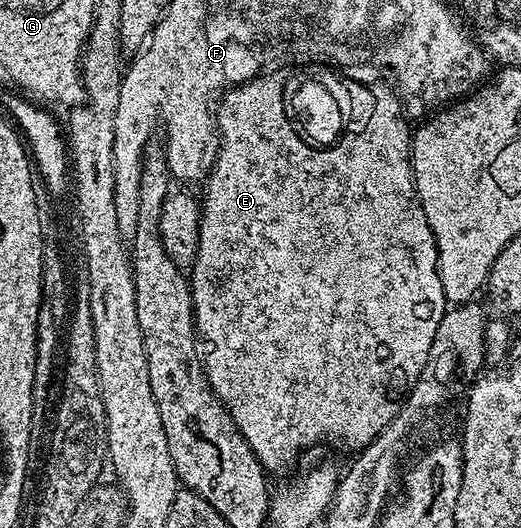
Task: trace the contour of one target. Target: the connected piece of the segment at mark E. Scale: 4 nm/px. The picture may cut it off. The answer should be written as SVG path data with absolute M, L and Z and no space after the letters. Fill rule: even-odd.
M267 74L224 91L217 104L217 150L215 162L205 176L207 188L201 194L199 244L195 263L189 269L189 282L198 338L211 346L205 351L207 384L223 402L229 417L233 417L245 441L249 441L249 449L253 449L263 470L274 473L289 470L302 451L319 442L350 453L358 453L369 446L397 416L408 391L425 369L438 325L449 304L441 289L435 238L415 196L415 178L411 175L413 131L407 128L408 120L401 110L400 100L374 95L359 83L339 83L335 95L330 95L326 85L319 83L299 91L307 111L291 111L294 97L287 95L277 76Z

